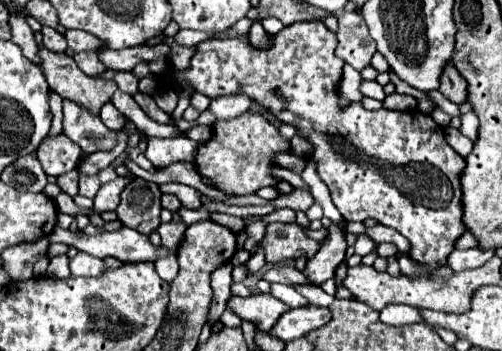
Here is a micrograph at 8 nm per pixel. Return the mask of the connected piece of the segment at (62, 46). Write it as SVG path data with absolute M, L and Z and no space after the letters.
M43 28L43 44L51 50L51 52L65 52L67 50L67 40L65 36L61 36L57 30L53 28Z

